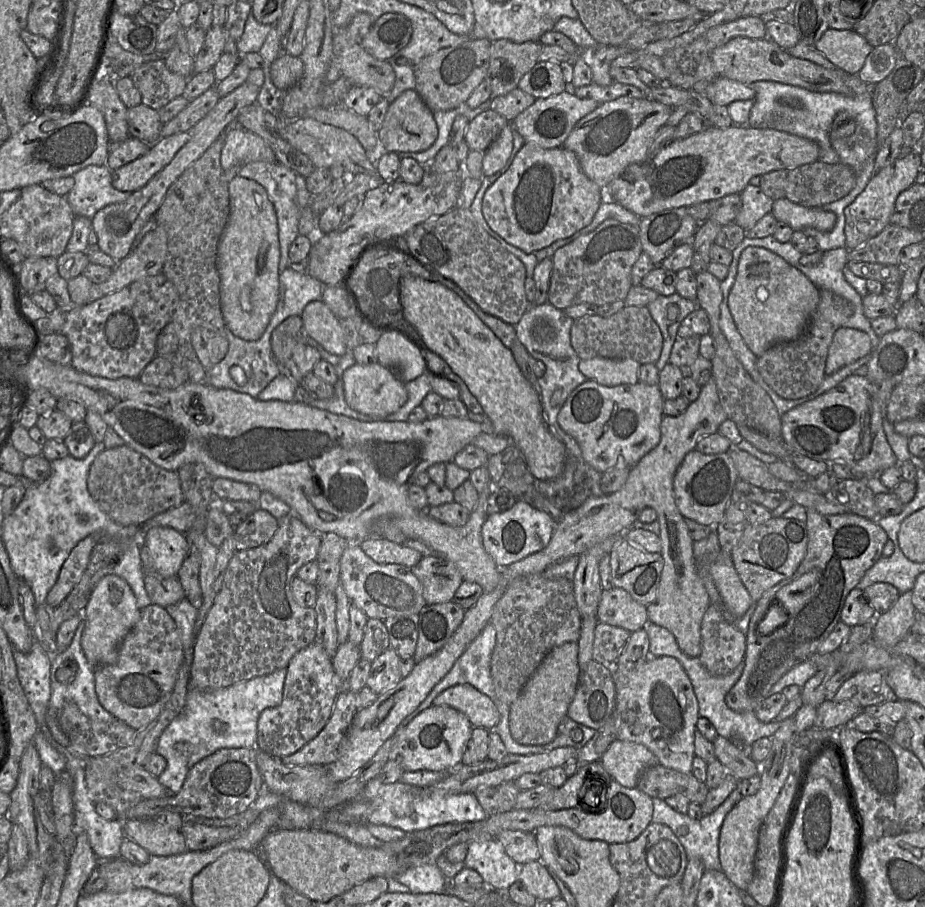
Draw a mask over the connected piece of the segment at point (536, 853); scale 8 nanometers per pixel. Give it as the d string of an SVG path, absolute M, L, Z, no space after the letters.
M505 830L497 839L504 846L508 856L518 865L541 860L541 851L534 832Z

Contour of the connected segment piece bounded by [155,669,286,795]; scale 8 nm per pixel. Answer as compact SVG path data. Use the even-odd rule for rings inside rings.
M278 669L271 674L251 678L215 691L190 689L187 692L182 711L162 732L155 753L167 761L165 770L157 777L172 795L182 788L189 770L199 761L223 748L255 748L257 746L257 722L263 710L280 705L286 669Z

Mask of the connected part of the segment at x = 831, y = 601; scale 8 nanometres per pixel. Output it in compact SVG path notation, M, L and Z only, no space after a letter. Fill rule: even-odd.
M809 508L805 523L808 543L803 561L791 577L766 590L755 602L755 610L745 635L744 670L725 697L727 706L736 712L755 712L770 696L772 686L785 673L818 652L819 645L841 621L841 612L847 595L857 587L865 572L882 557L883 548L889 540L886 531L877 521L853 513L823 515ZM810 571L818 575L811 597L793 611L789 611L788 620L780 627L766 636L759 635L757 626L767 616L770 606L778 603L777 592Z

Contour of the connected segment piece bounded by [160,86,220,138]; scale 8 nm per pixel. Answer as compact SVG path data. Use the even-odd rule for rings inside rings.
M216 86L209 88L203 94L190 102L176 117L163 124L160 138L165 138L181 132L190 132L209 111L218 103L220 96Z

